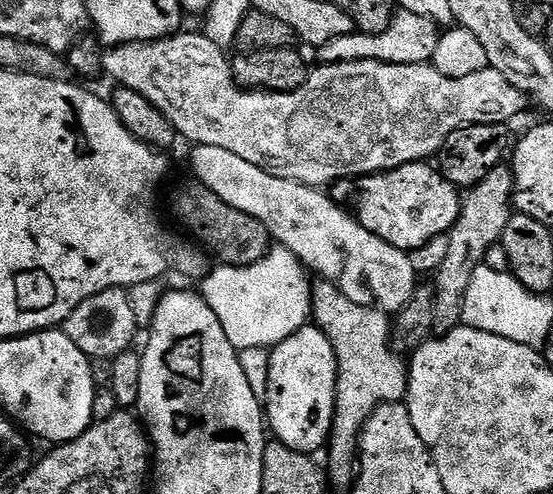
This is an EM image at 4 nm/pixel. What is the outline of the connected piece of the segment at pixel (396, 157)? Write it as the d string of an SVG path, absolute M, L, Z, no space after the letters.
M178 32L172 37L164 37L158 41L136 41L126 45L115 45L104 50L101 58L101 68L104 76L110 77L122 89L130 89L143 99L147 99L175 127L178 138L189 140L193 145L206 145L207 147L223 147L223 151L232 151L234 155L239 155L239 159L247 159L247 163L255 163L263 171L275 175L279 179L291 179L295 183L312 185L314 187L329 187L335 181L344 181L355 177L366 177L368 173L385 173L389 169L398 169L404 165L410 165L413 161L425 161L429 156L436 154L450 133L456 133L462 127L471 125L505 125L512 117L517 117L527 106L527 98L514 85L512 85L503 74L494 69L484 69L475 71L475 75L463 75L463 79L451 79L442 75L438 69L434 69L432 64L421 65L393 65L385 61L349 61L335 62L333 64L318 64L317 70L310 72L302 85L287 93L276 91L266 91L264 89L242 89L237 84L230 58L226 50L220 49L211 39L207 39L204 32L185 33Z

